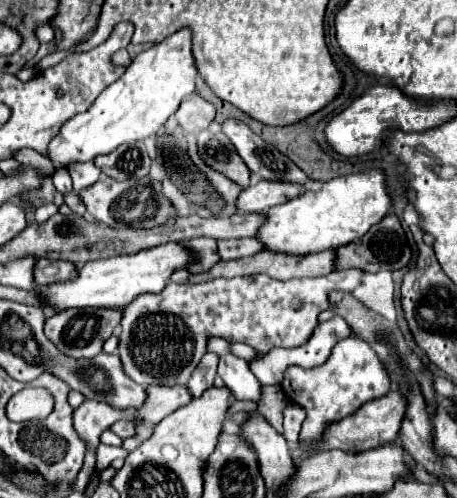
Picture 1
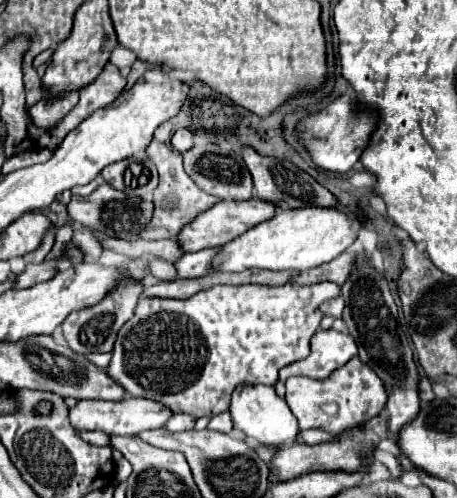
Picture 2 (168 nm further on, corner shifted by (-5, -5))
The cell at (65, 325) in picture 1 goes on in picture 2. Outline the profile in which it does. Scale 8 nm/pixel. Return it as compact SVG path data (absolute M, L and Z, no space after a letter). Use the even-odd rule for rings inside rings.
M126 286L126 290L118 290L118 294L110 294L110 298L104 298L102 302L98 302L98 306L70 314L62 322L62 332L68 346L80 356L86 356L92 352L110 352L116 342L118 330L124 326L126 320L132 318L140 292L142 292L142 286Z

